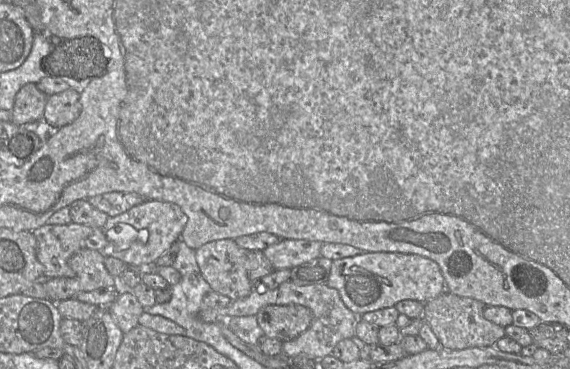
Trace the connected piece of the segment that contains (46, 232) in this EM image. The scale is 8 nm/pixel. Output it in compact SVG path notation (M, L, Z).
M71 222L67 225L45 224L34 231L37 240L36 256L44 267L46 279L73 278L74 270L68 265L69 259L85 247L85 240L93 228Z

